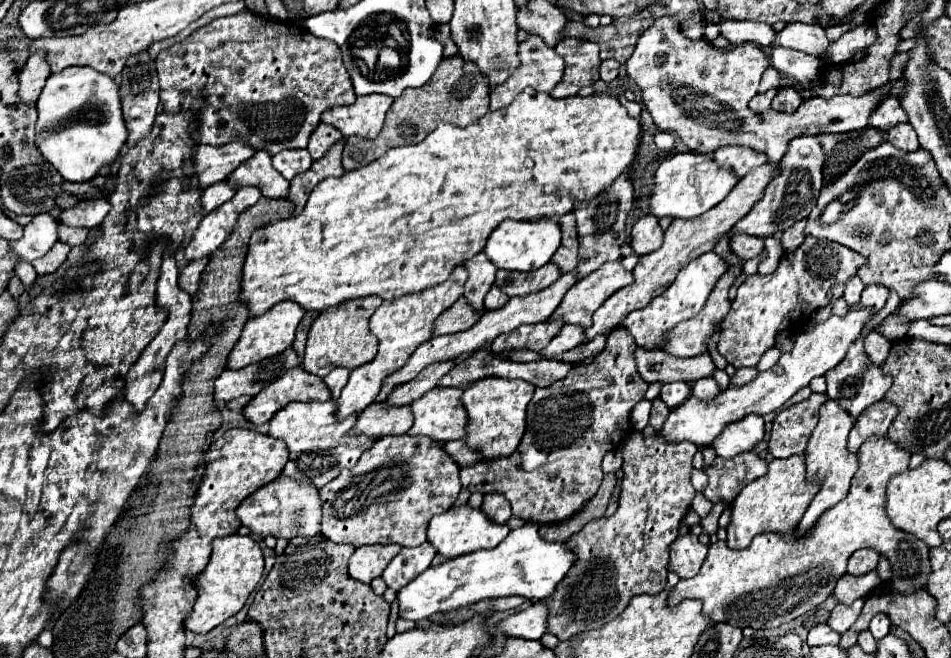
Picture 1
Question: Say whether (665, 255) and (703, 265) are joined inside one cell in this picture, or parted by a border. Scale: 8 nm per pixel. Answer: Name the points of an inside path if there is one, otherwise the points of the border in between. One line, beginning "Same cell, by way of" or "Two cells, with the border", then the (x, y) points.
Two cells, with the border (646, 306), (670, 287), (670, 284), (676, 279), (678, 272), (688, 262), (695, 260), (706, 252), (712, 251)

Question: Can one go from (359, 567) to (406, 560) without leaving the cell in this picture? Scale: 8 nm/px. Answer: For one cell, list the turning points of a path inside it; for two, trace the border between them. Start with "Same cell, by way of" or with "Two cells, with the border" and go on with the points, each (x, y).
Two cells, with the border (381, 577), (382, 572), (386, 569), (386, 566), (388, 566), (388, 564), (390, 564), (390, 562), (402, 551), (403, 547)

